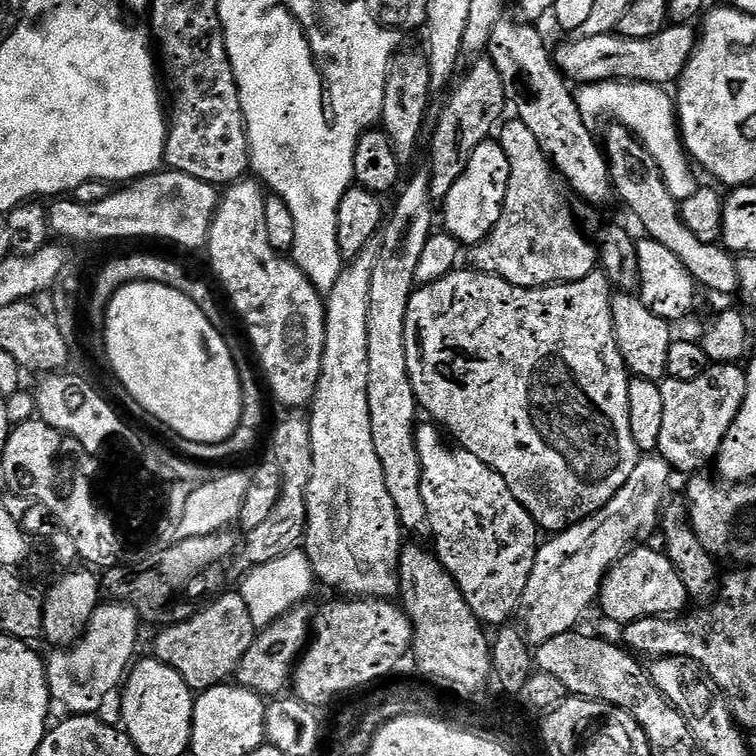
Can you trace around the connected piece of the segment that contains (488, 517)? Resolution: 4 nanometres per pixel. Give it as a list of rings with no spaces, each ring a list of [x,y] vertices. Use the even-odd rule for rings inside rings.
[[[421,423],[417,427],[416,449],[420,455],[420,485],[422,502],[426,502],[427,527],[432,528],[432,536],[436,539],[434,551],[444,569],[455,578],[465,602],[481,625],[507,625],[511,621],[508,619],[515,612],[517,615],[526,582],[530,582],[530,570],[534,570],[538,547],[536,523],[518,502],[518,498],[510,494],[510,486],[506,486],[502,474],[486,466],[482,458],[474,458],[474,454],[462,447],[447,448],[440,437],[441,429],[435,423],[427,423]]]

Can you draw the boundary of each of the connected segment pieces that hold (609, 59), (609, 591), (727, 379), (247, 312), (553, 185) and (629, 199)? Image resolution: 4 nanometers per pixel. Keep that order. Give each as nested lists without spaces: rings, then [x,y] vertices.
[[[692,24],[665,26],[650,38],[626,38],[607,32],[601,36],[572,38],[569,44],[555,49],[557,68],[573,85],[601,84],[607,80],[622,80],[634,84],[675,85],[696,52],[698,32]]]
[[[636,546],[625,552],[620,561],[609,568],[604,583],[600,586],[598,608],[601,608],[617,626],[647,616],[668,618],[673,614],[683,613],[689,607],[687,604],[690,603],[690,597],[686,586],[682,586],[682,578],[678,578],[678,570],[674,570],[667,555],[660,550],[655,552],[652,548],[640,547]]]
[[[709,363],[706,374],[699,378],[690,378],[690,382],[682,382],[671,378],[660,384],[662,390],[662,434],[658,434],[658,455],[667,462],[668,467],[677,473],[700,470],[704,463],[715,461],[716,453],[722,439],[722,430],[727,430],[738,418],[738,410],[742,410],[746,398],[746,382],[748,373],[740,364]]]
[[[245,178],[223,189],[208,231],[206,253],[237,314],[248,327],[263,379],[266,384],[268,379],[278,403],[285,404],[288,410],[300,410],[303,404],[304,407],[311,405],[322,370],[326,300],[295,260],[270,246],[270,238],[266,238],[266,196],[260,193],[259,187],[255,179]]]
[[[515,118],[508,119],[499,125],[498,143],[502,146],[502,150],[506,150],[506,158],[510,158],[510,182],[506,190],[502,214],[494,230],[471,249],[472,260],[476,263],[473,264],[475,271],[489,272],[491,276],[497,276],[514,286],[523,288],[547,288],[549,284],[578,282],[591,272],[597,271],[598,253],[595,243],[589,237],[587,240],[580,233],[581,225],[574,215],[573,205],[571,203],[568,205],[564,201],[565,189],[550,161],[542,154],[542,146],[538,146],[538,138],[534,138],[534,133],[527,128],[526,122]]]
[[[615,122],[607,125],[608,133],[602,136],[602,147],[612,174],[615,195],[636,215],[636,220],[645,228],[647,239],[662,242],[682,266],[692,275],[701,289],[709,288],[720,296],[739,293],[738,266],[736,256],[719,243],[702,242],[684,224],[681,205],[670,194],[660,173],[656,159],[646,150],[646,146],[629,128]]]

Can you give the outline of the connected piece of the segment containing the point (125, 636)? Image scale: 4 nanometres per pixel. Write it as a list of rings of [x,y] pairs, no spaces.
[[[101,602],[90,618],[87,632],[67,650],[53,651],[56,653],[47,657],[48,695],[65,708],[65,713],[99,713],[104,699],[121,687],[134,660],[140,620],[141,613],[127,602]]]

